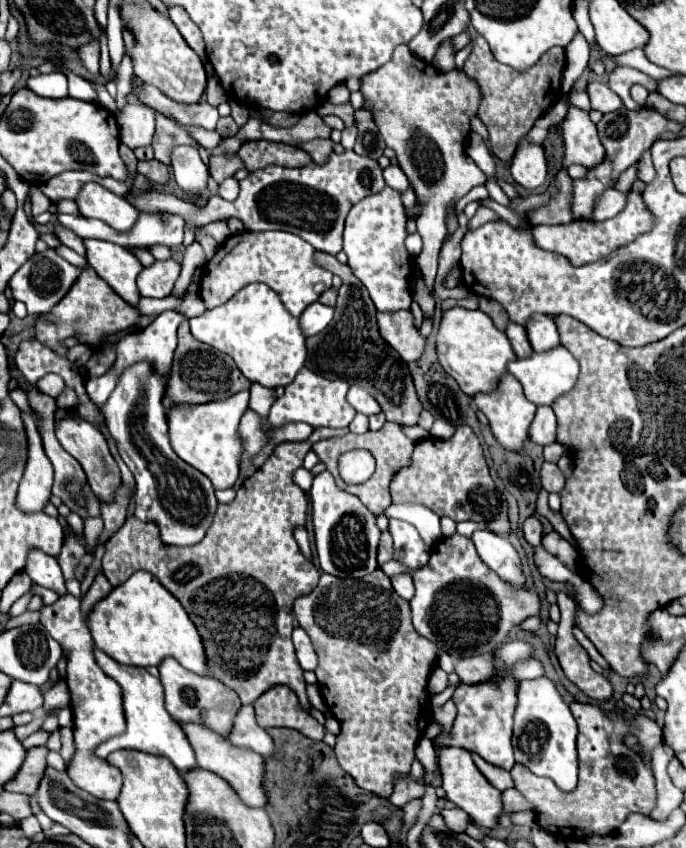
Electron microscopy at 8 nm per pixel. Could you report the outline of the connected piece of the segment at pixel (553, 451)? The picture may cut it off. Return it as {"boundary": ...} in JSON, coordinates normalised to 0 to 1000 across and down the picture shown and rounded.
{"boundary":[[[802,522],[802,525],[793,527],[793,539],[796,539],[796,544],[813,546],[813,541],[816,541],[819,537],[822,537],[822,529],[819,529],[819,525],[813,525],[813,522]]]}

